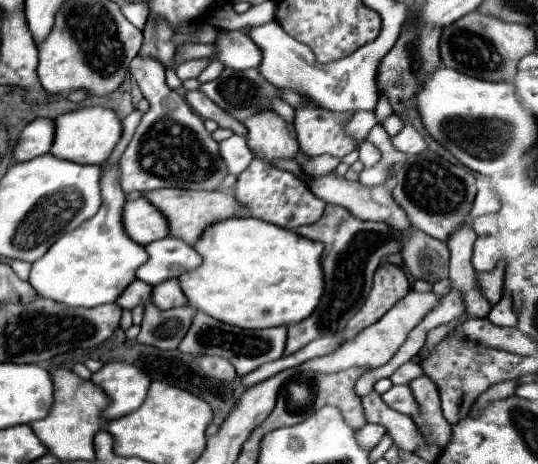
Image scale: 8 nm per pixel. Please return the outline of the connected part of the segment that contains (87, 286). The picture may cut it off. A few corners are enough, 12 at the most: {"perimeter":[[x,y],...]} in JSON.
{"perimeter":[[119,168],[103,204],[33,262],[29,284],[67,306],[115,302],[147,262],[123,228]]}

